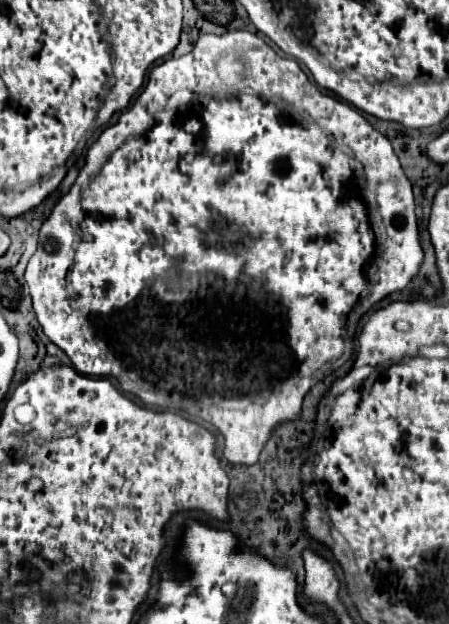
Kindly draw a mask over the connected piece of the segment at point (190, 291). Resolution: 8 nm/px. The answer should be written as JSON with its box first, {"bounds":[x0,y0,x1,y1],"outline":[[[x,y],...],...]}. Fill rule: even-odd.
{"bounds":[25,31,423,465],"outline":[[[235,31],[235,33],[225,33],[221,37],[201,35],[191,53],[179,59],[167,59],[165,63],[155,65],[151,69],[149,81],[141,91],[141,95],[135,99],[133,107],[129,107],[119,117],[119,121],[113,127],[105,129],[101,137],[89,147],[85,165],[81,167],[77,181],[73,183],[69,193],[65,193],[57,201],[51,215],[45,219],[39,231],[39,247],[35,255],[29,259],[25,279],[29,283],[33,309],[39,325],[43,327],[43,333],[67,353],[71,363],[81,373],[95,377],[103,375],[115,377],[119,379],[119,385],[125,393],[139,397],[149,407],[179,409],[215,425],[225,439],[223,447],[225,459],[231,463],[253,465],[259,461],[259,455],[267,445],[267,441],[271,439],[271,435],[275,433],[275,427],[279,427],[279,423],[295,421],[301,417],[301,405],[310,389],[355,355],[357,327],[362,315],[383,297],[403,291],[419,275],[421,263],[423,263],[423,247],[419,241],[411,181],[405,177],[401,163],[391,147],[391,141],[379,131],[375,131],[354,107],[327,91],[319,91],[307,79],[307,75],[303,73],[303,69],[297,65],[295,59],[279,57],[261,37],[249,31]],[[231,73],[233,73],[233,93],[227,91],[227,81],[231,81]],[[177,91],[195,93],[195,101],[187,103],[185,111],[173,111],[173,115],[169,113],[163,115],[167,103]],[[363,179],[377,197],[379,213],[383,215],[385,225],[389,229],[387,239],[377,239],[371,229],[369,211],[365,207],[365,201],[361,199],[361,191],[357,191]],[[179,245],[191,245],[187,249],[197,253],[183,255],[179,253]],[[137,299],[155,299],[155,311],[125,311]],[[85,319],[91,319],[91,323],[97,325],[123,323],[135,327],[85,327],[83,325],[87,323]]]}

